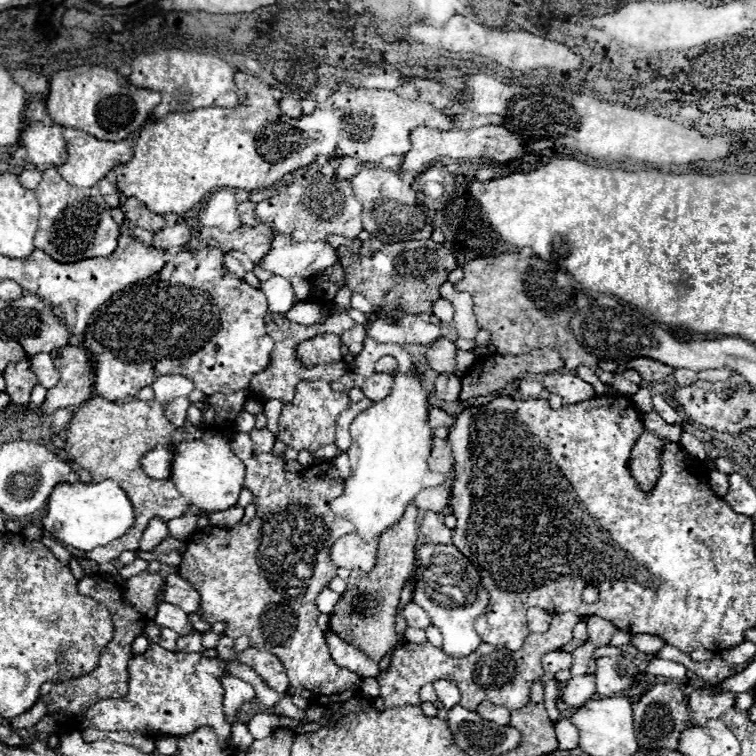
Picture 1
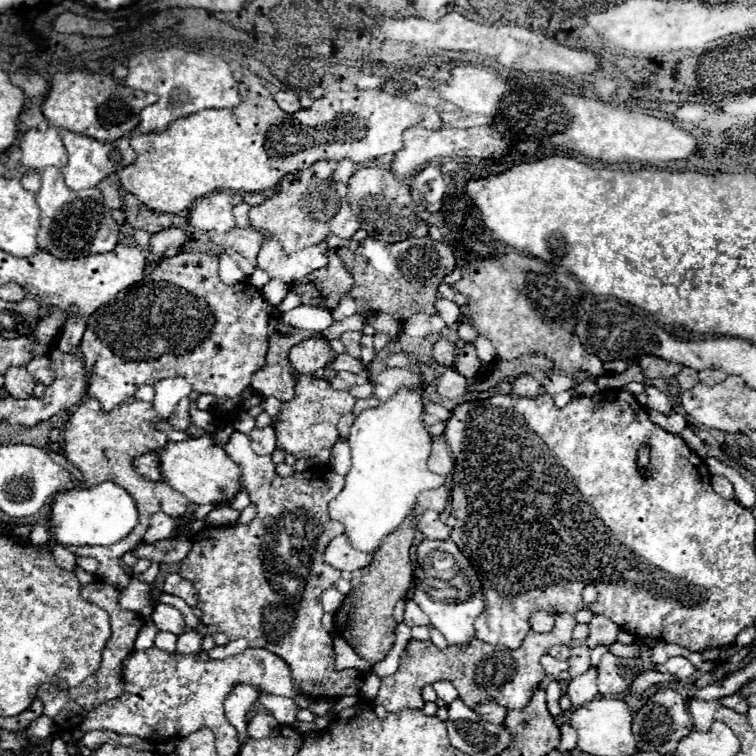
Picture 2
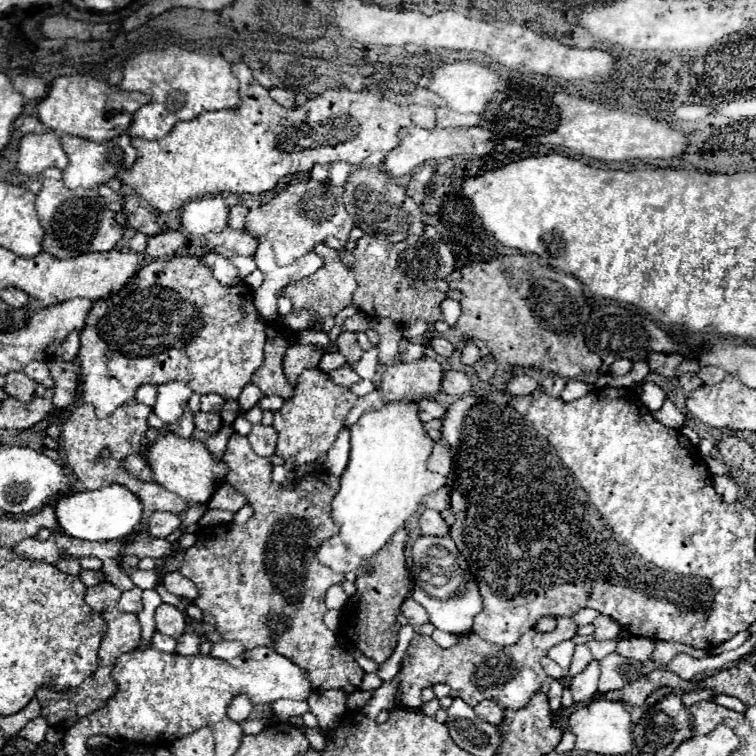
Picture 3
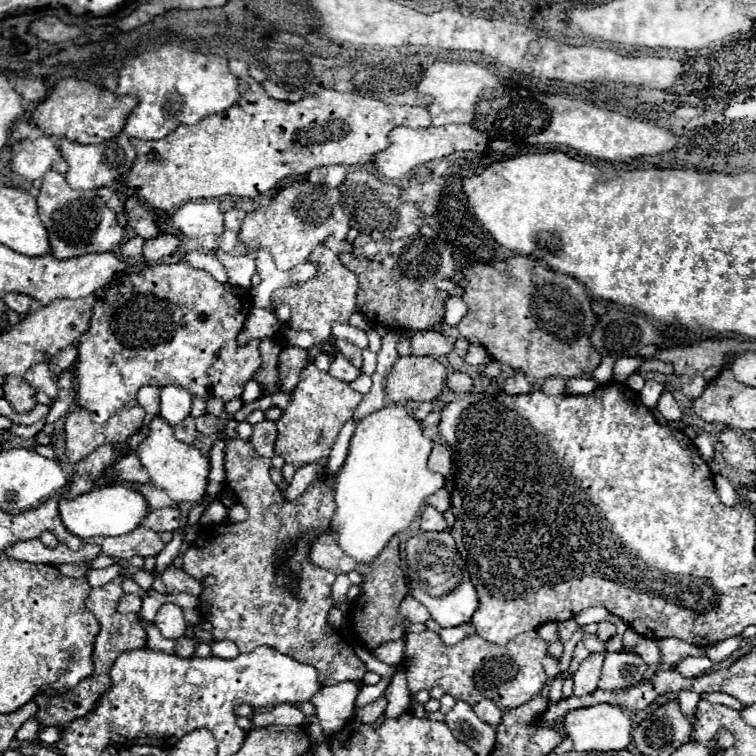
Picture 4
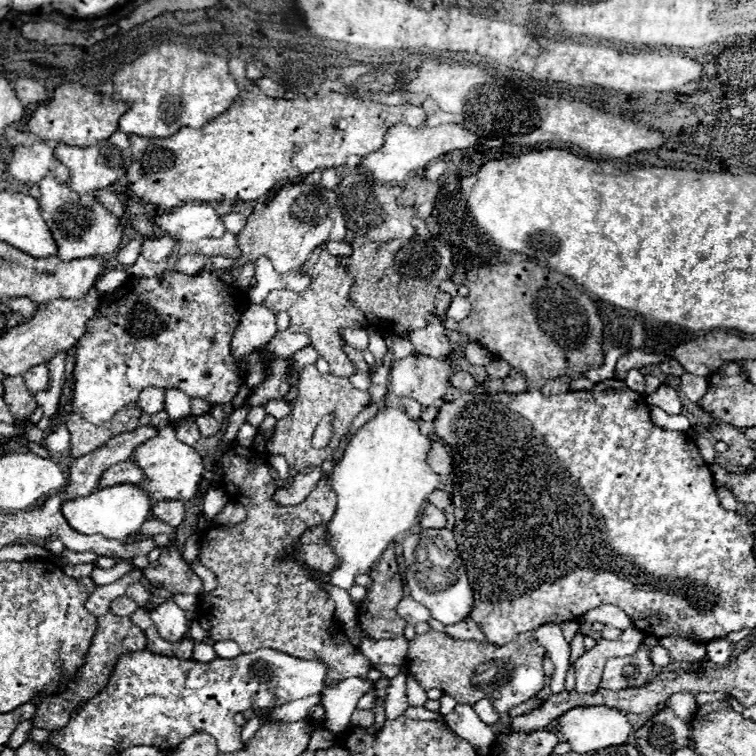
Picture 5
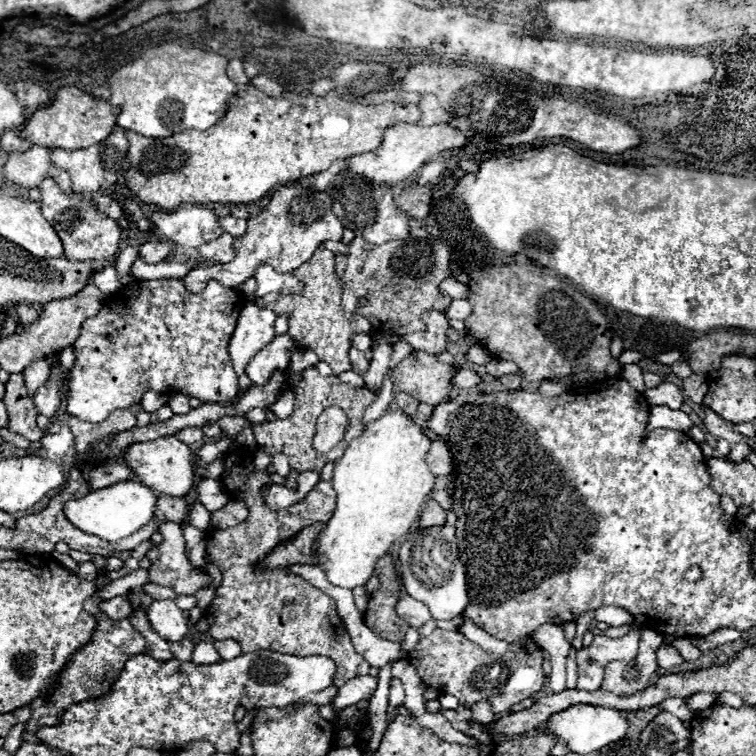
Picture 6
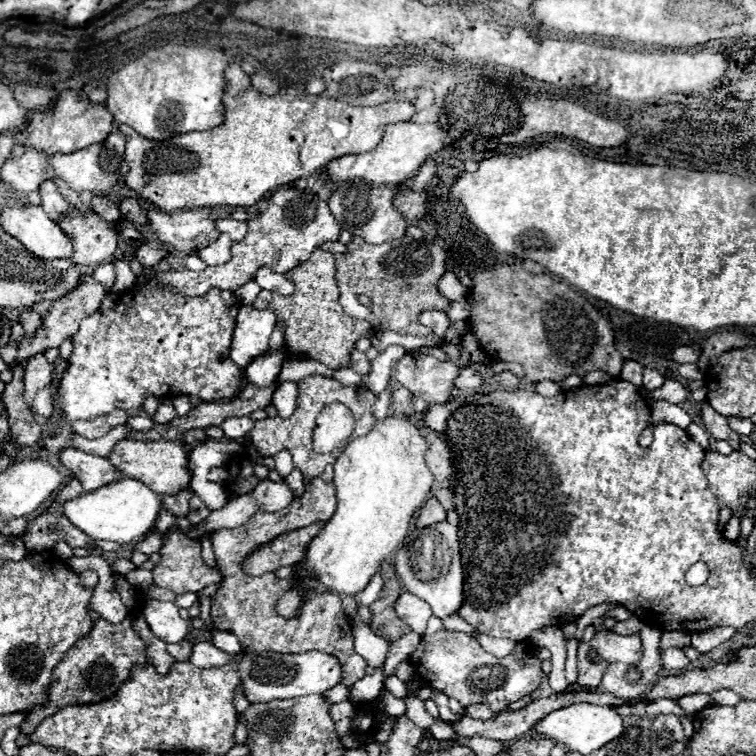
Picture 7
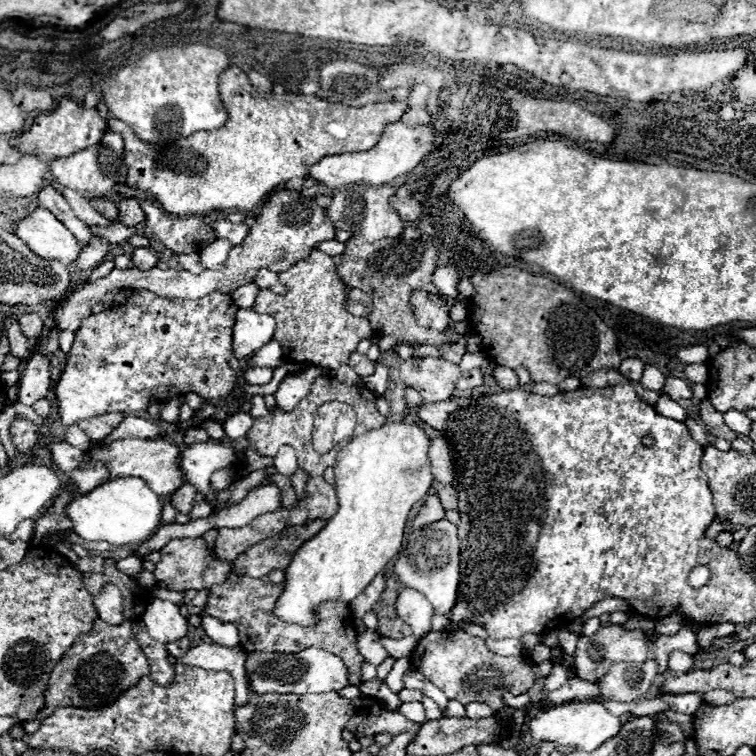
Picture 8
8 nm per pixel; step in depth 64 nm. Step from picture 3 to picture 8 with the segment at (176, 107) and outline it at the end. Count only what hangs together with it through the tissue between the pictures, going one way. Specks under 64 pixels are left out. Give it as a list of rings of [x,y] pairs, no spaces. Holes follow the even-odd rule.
[[[202,44],[186,46],[186,50],[148,52],[102,86],[104,104],[112,118],[126,122],[148,144],[174,142],[200,130],[216,130],[228,120],[226,106],[218,94],[218,78],[226,68],[226,54]]]

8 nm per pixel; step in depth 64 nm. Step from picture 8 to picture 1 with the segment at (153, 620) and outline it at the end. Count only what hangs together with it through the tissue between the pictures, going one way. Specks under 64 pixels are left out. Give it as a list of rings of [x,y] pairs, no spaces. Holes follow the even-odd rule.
[[[168,602],[158,604],[154,622],[160,628],[170,628],[170,630],[178,632],[180,636],[186,636],[186,634],[192,632],[192,626],[188,624],[188,614],[182,612],[182,608],[178,608],[174,604],[168,604]]]

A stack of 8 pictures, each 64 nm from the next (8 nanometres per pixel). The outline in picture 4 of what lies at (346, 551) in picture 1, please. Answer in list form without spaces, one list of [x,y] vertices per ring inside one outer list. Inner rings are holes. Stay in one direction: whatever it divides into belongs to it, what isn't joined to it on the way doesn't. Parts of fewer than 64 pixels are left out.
[[[318,534],[314,544],[310,546],[310,560],[326,570],[332,570],[336,574],[348,574],[354,570],[354,560],[344,556],[344,552],[336,544],[334,534]]]

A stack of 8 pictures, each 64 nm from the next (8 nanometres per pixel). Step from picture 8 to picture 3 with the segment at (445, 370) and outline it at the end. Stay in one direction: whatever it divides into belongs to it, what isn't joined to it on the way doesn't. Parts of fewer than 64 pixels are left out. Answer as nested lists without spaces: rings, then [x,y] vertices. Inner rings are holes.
[[[420,358],[404,364],[396,362],[388,366],[380,376],[380,392],[386,402],[392,400],[422,400],[440,392],[444,370],[432,358]]]

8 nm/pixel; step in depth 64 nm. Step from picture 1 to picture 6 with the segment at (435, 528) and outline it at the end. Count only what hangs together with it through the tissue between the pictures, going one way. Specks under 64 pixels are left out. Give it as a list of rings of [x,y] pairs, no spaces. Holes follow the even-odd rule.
[[[428,500],[424,504],[424,510],[420,514],[420,526],[428,528],[428,526],[442,526],[446,522],[446,512],[440,508],[440,504],[436,500]]]

